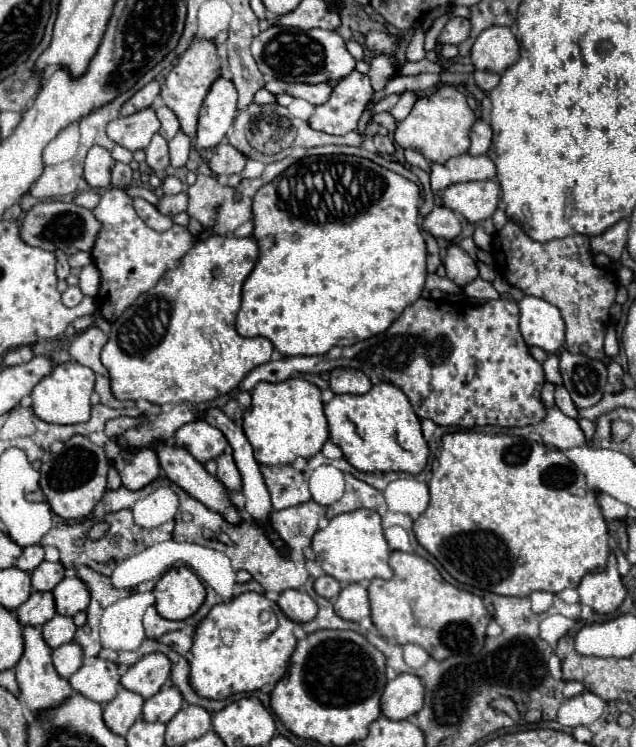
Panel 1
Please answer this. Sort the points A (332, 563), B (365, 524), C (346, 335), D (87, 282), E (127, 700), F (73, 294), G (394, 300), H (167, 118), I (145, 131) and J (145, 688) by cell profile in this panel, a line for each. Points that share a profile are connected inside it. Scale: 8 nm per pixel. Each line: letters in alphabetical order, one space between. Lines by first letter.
A B
C G
D
E
F
H
I
J

